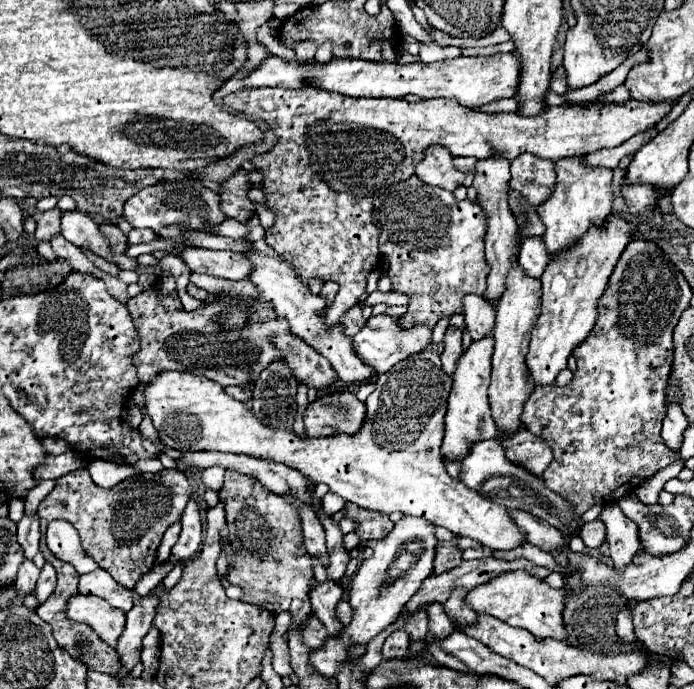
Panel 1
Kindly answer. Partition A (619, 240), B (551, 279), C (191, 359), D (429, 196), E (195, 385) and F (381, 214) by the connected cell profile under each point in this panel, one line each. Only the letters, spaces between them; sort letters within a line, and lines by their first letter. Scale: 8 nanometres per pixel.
A B
C
D F
E

